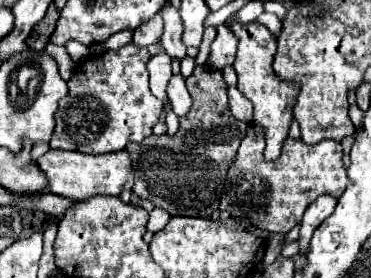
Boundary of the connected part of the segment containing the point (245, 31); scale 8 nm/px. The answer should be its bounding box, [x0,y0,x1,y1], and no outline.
[230,20,298,162]

